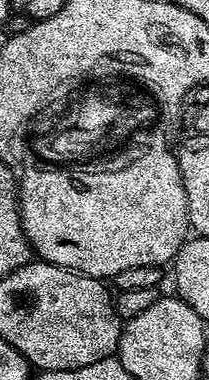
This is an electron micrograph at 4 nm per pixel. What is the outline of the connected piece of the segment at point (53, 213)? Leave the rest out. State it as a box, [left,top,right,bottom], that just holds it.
[18,146,190,281]

